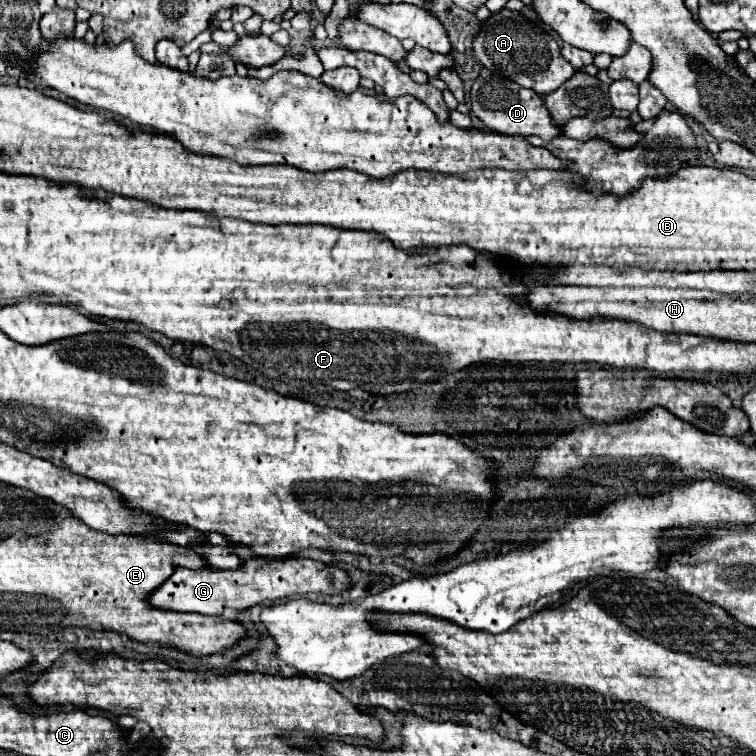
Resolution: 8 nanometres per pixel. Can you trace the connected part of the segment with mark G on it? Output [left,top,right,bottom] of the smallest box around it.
[149,558,351,616]

